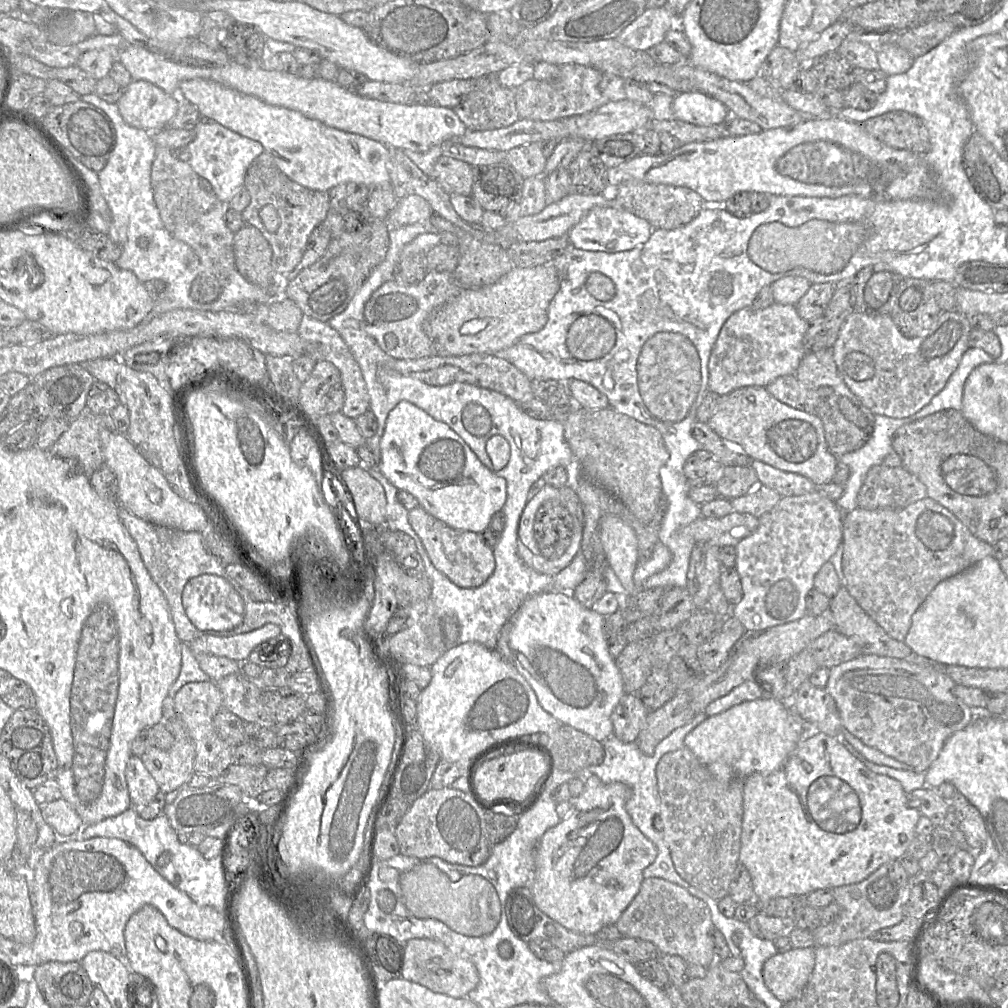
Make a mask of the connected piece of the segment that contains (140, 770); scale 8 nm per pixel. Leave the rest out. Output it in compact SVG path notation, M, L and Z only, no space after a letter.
M131 756L127 762L125 777L132 807L140 808L150 803L160 791L140 757Z

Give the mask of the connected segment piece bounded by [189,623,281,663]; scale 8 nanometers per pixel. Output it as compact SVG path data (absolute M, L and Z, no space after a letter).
M276 624L264 626L242 634L230 636L204 635L189 643L195 655L212 654L244 663L255 647L281 634Z

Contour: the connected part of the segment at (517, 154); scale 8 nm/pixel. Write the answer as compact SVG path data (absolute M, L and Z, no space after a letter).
M541 143L515 147L505 153L505 162L511 165L524 179L544 177L548 158L541 150Z

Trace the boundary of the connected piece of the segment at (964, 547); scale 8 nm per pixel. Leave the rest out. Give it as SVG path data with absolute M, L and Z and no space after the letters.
M927 496L906 507L898 509L881 508L866 510L858 507L849 513L845 513L843 517L842 586L848 590L860 607L881 626L891 638L897 641L903 642L905 640L911 626L912 615L939 582L965 571L987 556L993 556L992 545L972 535L968 528L948 509Z

